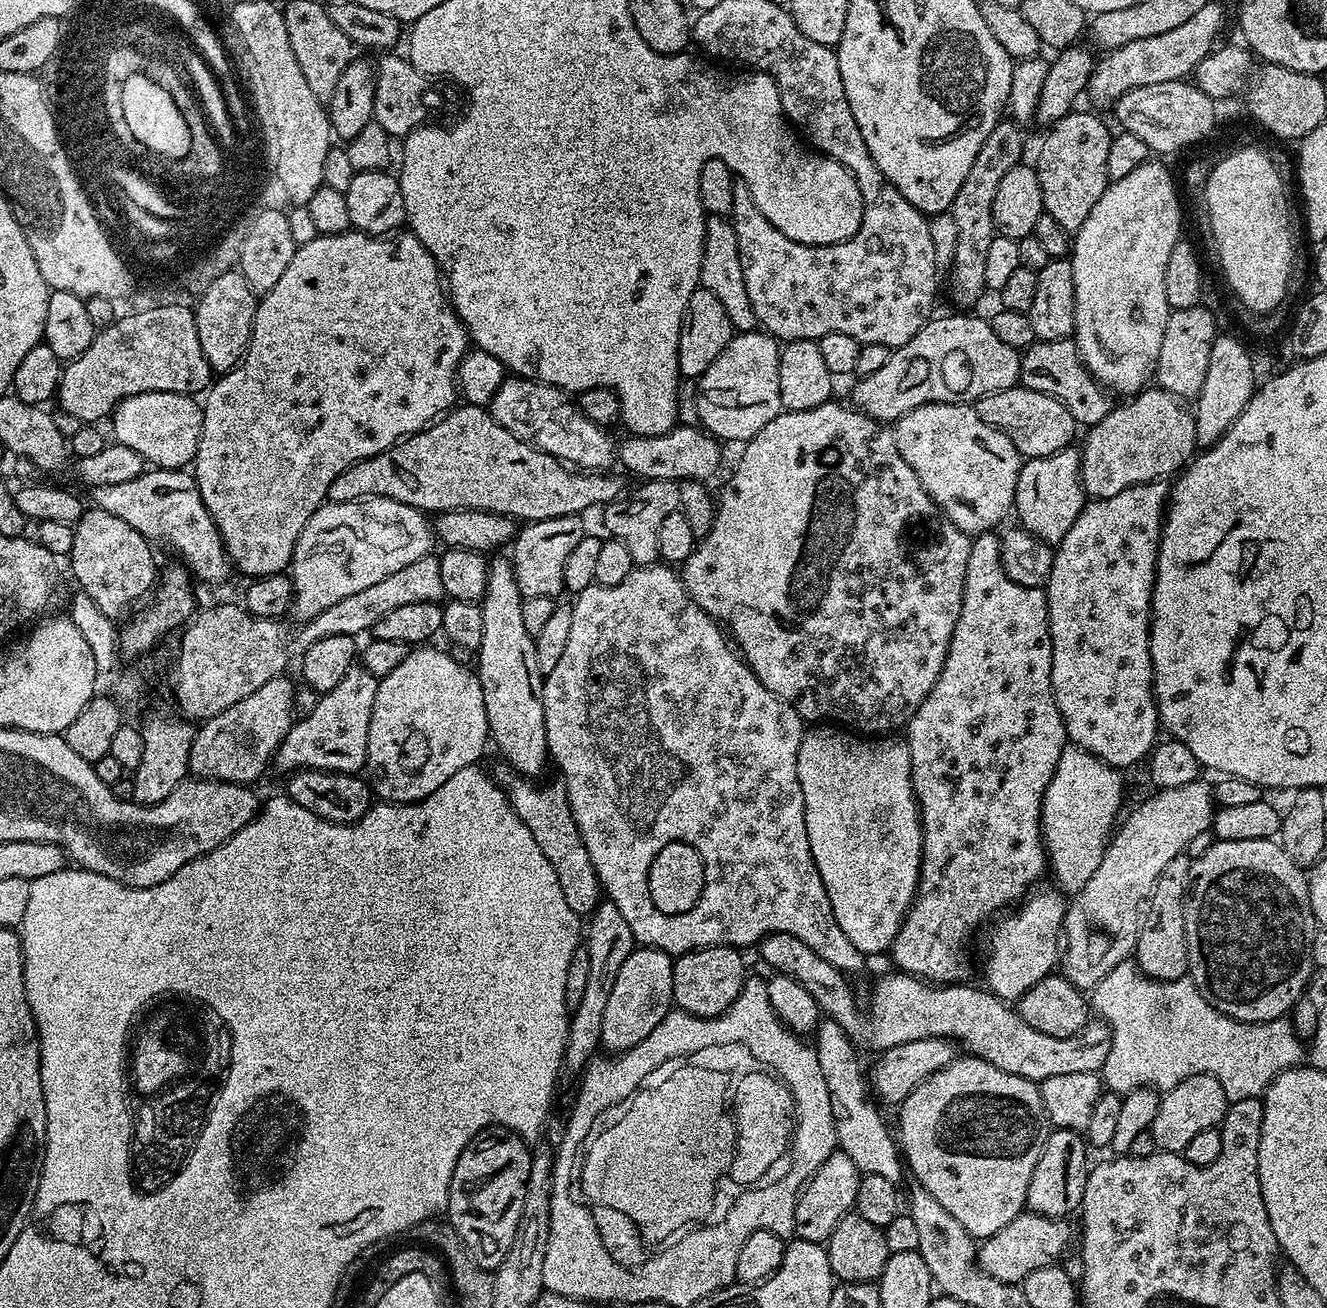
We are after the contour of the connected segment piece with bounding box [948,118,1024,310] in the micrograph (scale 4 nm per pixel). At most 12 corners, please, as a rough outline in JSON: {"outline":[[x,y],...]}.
{"outline":[[1021,125],[990,130],[950,213],[957,245],[948,292],[957,309],[985,295],[997,236],[994,194],[1021,163]]}

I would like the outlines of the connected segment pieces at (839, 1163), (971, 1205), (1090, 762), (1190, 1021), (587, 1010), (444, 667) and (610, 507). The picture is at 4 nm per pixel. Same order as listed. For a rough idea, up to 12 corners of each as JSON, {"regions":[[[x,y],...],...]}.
{"regions":[[[830,1158],[796,1197],[795,1235],[824,1244],[855,1209],[861,1175]],[[961,1055],[900,1105],[915,1183],[977,1241],[1028,1203],[1037,1081]],[[1065,747],[1040,829],[1051,871],[1080,892],[1121,815],[1124,780]],[[1118,962],[1090,1004],[1112,1030],[1102,1084],[1194,1074],[1263,1097],[1306,1056],[1291,1019],[1247,1024],[1190,978]],[[601,899],[587,917],[590,974],[568,1021],[563,1071],[601,1047],[618,970],[637,947],[626,917]],[[416,646],[379,677],[367,771],[414,804],[489,747],[479,675]],[[646,480],[603,505],[604,528],[633,565],[660,560],[679,483]]]}

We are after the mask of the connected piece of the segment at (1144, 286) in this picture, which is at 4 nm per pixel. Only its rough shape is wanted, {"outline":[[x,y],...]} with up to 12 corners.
{"outline":[[1166,165],[1111,181],[1070,244],[1080,361],[1156,375],[1181,238]]}

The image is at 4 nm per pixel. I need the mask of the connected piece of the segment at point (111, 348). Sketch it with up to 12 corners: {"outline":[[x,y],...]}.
{"outline":[[184,302],[116,319],[67,361],[59,411],[81,425],[214,373]]}

